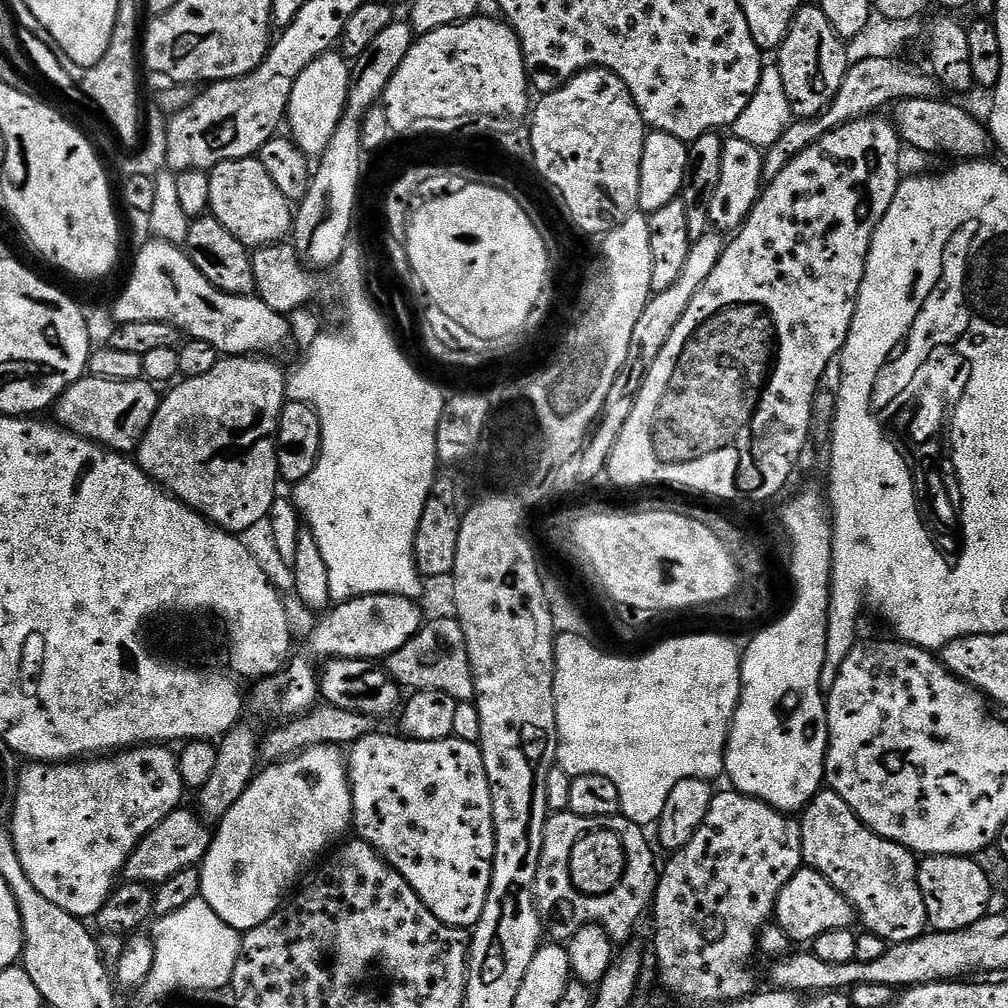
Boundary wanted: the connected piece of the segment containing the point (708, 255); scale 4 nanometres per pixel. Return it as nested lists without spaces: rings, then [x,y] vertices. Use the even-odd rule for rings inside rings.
[[[707,234],[693,240],[692,249],[686,258],[686,266],[682,266],[679,278],[666,290],[656,292],[648,301],[646,310],[642,310],[642,318],[638,318],[638,326],[634,326],[634,338],[631,340],[633,351],[637,358],[639,356],[643,361],[642,363],[649,364],[656,360],[658,354],[661,353],[662,346],[666,344],[666,338],[670,338],[670,334],[674,330],[674,326],[678,326],[682,314],[686,314],[694,294],[704,285],[706,278],[710,278],[714,266],[718,266],[720,256],[726,247],[725,237],[720,236],[723,235]]]

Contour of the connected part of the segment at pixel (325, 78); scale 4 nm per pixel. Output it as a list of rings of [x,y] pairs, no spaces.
[[[336,50],[323,52],[314,58],[314,62],[310,62],[310,66],[306,66],[306,70],[302,70],[302,74],[298,74],[294,90],[290,90],[286,124],[292,127],[291,139],[309,158],[319,158],[330,138],[334,138],[334,130],[338,130],[338,122],[348,101],[348,89],[353,81],[354,72],[349,61]]]

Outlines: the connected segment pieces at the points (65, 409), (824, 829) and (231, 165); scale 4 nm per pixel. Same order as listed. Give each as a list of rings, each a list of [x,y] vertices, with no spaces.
[[[85,374],[60,395],[54,405],[54,420],[57,425],[83,436],[85,440],[114,452],[132,454],[139,449],[161,399],[161,393],[144,378],[118,382]]]
[[[831,790],[817,792],[808,807],[803,809],[803,816],[804,820],[801,819],[799,825],[804,864],[815,872],[822,873],[851,902],[859,923],[861,920],[869,933],[880,936],[889,945],[905,944],[907,940],[917,940],[919,936],[925,935],[928,915],[926,902],[922,898],[922,890],[916,877],[918,860],[913,853],[903,848],[901,844],[890,842],[876,832],[870,831],[837,792]]]
[[[259,158],[227,160],[210,172],[211,215],[249,249],[255,250],[270,244],[281,243],[284,236],[293,231],[294,208],[287,198],[274,186],[274,178],[266,174]]]

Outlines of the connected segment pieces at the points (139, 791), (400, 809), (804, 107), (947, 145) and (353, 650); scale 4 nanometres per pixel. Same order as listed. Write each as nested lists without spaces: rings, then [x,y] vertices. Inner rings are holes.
[[[164,744],[137,745],[132,776],[128,776],[126,765],[112,760],[116,758],[32,762],[19,771],[10,831],[18,850],[18,859],[22,861],[22,870],[26,870],[26,878],[34,882],[42,898],[50,898],[54,906],[62,906],[62,910],[71,916],[94,918],[100,913],[114,891],[116,875],[119,877],[124,871],[126,857],[143,838],[140,832],[145,835],[156,828],[181,805],[180,795],[186,792],[186,787],[177,755],[168,748],[171,747]]]
[[[400,734],[397,736],[380,735],[364,736],[356,744],[351,745],[346,756],[348,775],[352,782],[352,818],[355,835],[372,845],[387,860],[391,868],[398,870],[398,874],[402,874],[406,878],[406,882],[416,891],[418,898],[442,923],[449,924],[452,928],[475,929],[476,924],[482,918],[482,910],[486,906],[486,898],[492,885],[492,861],[498,856],[498,834],[492,825],[490,782],[486,778],[486,766],[480,753],[480,745],[457,738],[409,740]]]
[[[802,6],[796,11],[788,37],[778,49],[778,65],[781,70],[782,84],[793,117],[811,120],[832,105],[833,89],[840,88],[844,75],[850,67],[847,60],[845,41],[841,39],[826,14],[818,6]],[[824,80],[833,88],[823,88]]]
[[[940,98],[902,100],[895,105],[894,125],[905,145],[920,152],[949,152],[956,158],[984,158],[989,155],[990,133],[964,108],[956,104],[943,104]]]
[[[390,594],[359,596],[337,603],[331,611],[324,614],[329,616],[322,617],[320,625],[313,630],[311,655],[320,662],[333,658],[383,661],[402,646],[406,646],[406,642],[410,642],[410,638],[414,638],[425,623],[426,616],[420,613],[416,604],[419,603],[415,599]]]

